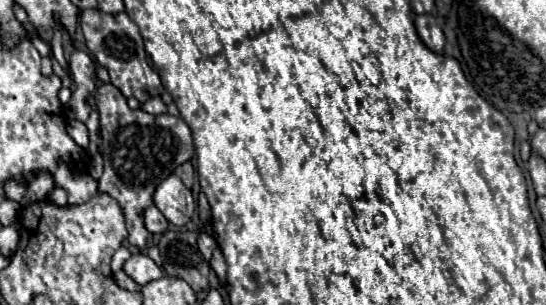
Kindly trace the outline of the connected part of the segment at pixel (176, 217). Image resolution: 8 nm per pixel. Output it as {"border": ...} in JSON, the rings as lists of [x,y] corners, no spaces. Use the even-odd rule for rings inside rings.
{"border":[[[177,175],[167,177],[163,185],[155,191],[155,205],[157,209],[177,227],[189,223],[193,211],[195,211],[195,201],[191,191],[183,185],[183,181]]]}

